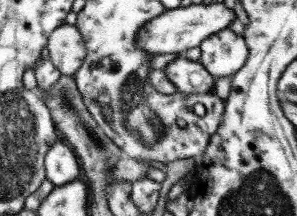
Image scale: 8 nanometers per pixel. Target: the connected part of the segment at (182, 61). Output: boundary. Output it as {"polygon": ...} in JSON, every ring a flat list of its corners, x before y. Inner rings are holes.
{"polygon":[[181,54,164,66,166,78,176,86,179,91,186,97,195,94,205,94,208,91,214,93,215,79,208,74,204,67,198,61,191,61]]}

